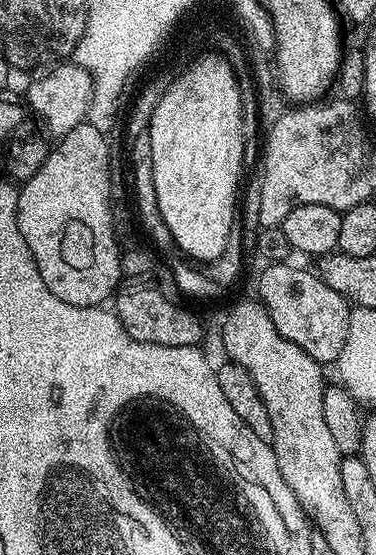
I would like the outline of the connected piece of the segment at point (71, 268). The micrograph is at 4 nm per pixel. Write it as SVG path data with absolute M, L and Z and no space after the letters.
M88 121L81 123L75 129L71 129L71 133L60 136L58 147L54 146L49 152L49 156L43 161L43 165L39 169L39 173L35 173L35 177L31 177L25 183L20 184L17 193L17 224L19 225L19 233L23 233L23 241L27 241L27 249L31 249L35 265L39 269L39 273L43 277L43 281L47 285L47 289L51 289L51 293L55 293L55 297L59 297L59 301L67 301L67 305L79 305L80 307L96 307L104 304L116 292L118 284L123 276L121 273L121 254L122 248L119 246L116 233L113 231L112 208L110 207L109 192L111 179L109 179L109 139L103 132L99 132L93 128Z

